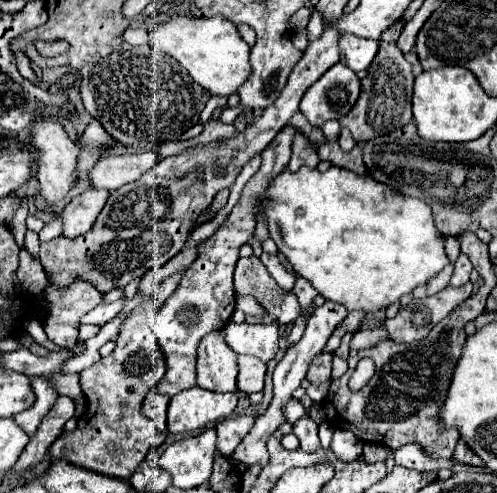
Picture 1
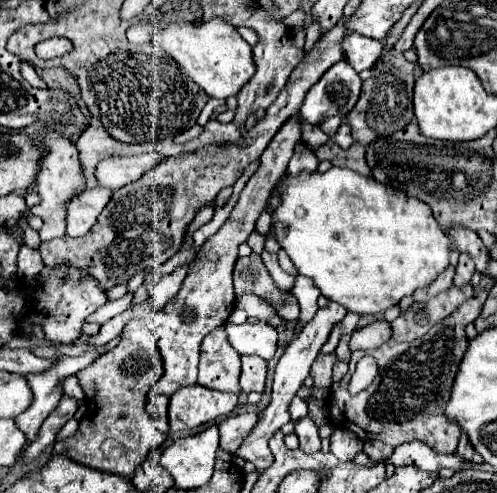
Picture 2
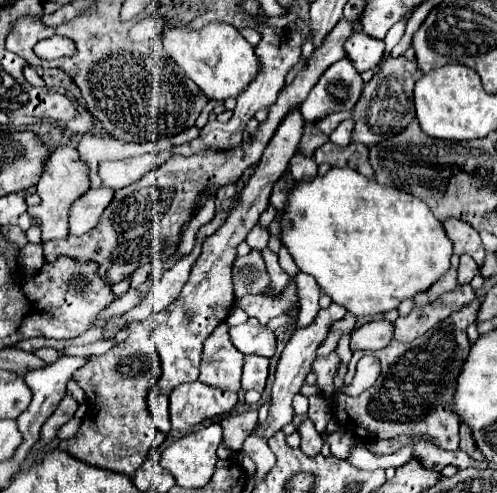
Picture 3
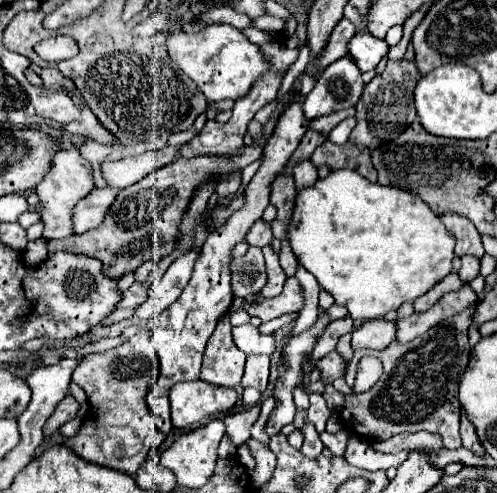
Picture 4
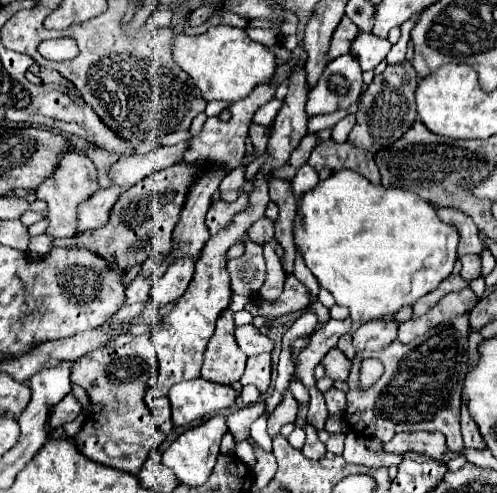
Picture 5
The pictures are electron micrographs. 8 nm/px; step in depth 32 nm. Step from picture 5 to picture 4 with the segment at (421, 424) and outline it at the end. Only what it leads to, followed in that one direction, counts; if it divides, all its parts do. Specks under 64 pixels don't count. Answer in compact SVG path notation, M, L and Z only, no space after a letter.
M476 306L458 312L426 334L418 336L408 344L394 340L388 348L376 352L356 350L354 358L348 362L346 384L352 386L356 376L356 364L362 356L376 356L382 360L384 374L380 380L358 396L344 396L344 406L340 412L342 424L346 424L356 436L366 440L388 440L394 434L412 434L412 432L432 432L440 434L442 446L448 450L460 448L460 412L458 412L458 384L460 376L466 370L470 346L468 346L468 326L472 324L472 312Z

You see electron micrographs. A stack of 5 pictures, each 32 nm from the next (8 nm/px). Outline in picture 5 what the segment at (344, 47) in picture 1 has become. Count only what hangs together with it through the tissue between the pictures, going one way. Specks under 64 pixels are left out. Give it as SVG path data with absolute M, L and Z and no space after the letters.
M358 34L356 40L352 40L350 52L358 58L362 70L374 70L386 58L390 48L390 42L384 38L374 34Z

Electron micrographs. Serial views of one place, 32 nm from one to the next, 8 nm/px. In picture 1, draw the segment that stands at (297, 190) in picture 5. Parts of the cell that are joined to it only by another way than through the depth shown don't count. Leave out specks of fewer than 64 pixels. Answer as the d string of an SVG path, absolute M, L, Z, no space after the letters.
M300 130L294 134L292 140L292 156L290 156L290 170L298 170L300 166L308 166L308 168L316 168L320 162L318 158L318 146L308 140Z

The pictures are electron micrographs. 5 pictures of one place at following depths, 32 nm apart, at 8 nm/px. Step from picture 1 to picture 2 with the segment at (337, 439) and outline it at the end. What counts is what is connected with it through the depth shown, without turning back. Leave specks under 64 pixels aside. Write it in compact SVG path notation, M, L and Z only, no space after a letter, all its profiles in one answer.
M336 428L330 440L330 450L338 460L348 462L352 460L352 456L356 456L356 452L362 450L362 440L358 440L356 436L352 436L352 432L344 428Z

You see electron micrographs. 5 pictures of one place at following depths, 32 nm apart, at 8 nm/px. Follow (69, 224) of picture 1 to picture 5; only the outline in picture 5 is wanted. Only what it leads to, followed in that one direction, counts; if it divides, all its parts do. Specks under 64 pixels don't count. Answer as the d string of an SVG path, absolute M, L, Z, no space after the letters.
M110 186L110 188L94 192L92 198L84 200L84 204L80 204L80 212L78 212L78 232L86 232L86 230L100 228L102 224L106 224L108 214L118 200L118 194L120 194L120 188Z

